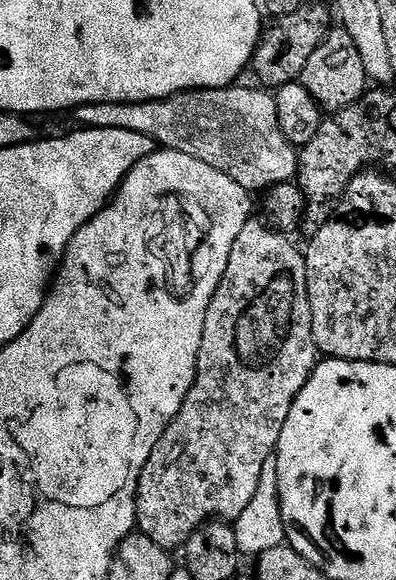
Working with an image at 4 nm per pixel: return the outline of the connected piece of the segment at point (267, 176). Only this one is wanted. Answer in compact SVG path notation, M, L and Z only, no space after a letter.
M230 85L215 89L199 89L198 91L180 91L166 99L156 99L146 103L88 103L76 108L75 115L82 128L95 129L127 129L131 133L143 133L143 137L151 137L162 148L178 150L180 153L197 157L204 164L211 165L237 181L250 193L264 192L280 183L292 183L297 177L298 148L283 137L279 129L279 117L273 95L268 90L256 91L253 87Z

